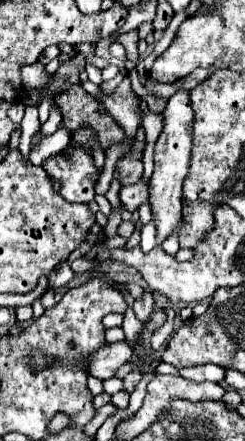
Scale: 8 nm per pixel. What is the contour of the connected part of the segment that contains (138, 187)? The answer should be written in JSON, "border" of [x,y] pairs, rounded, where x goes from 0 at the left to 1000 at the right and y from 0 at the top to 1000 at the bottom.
{"border":[[[567,410],[494,429],[494,456],[527,478],[551,478],[576,460],[608,460],[608,410]]]}

